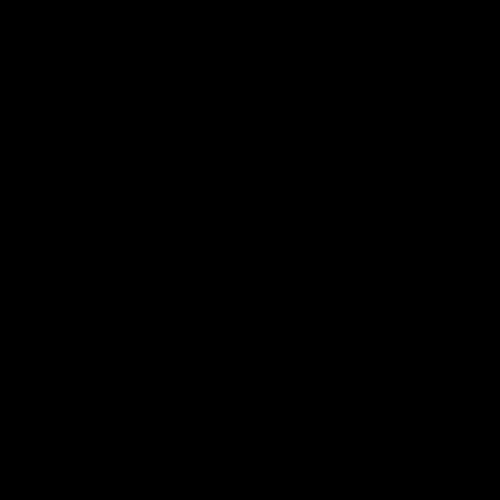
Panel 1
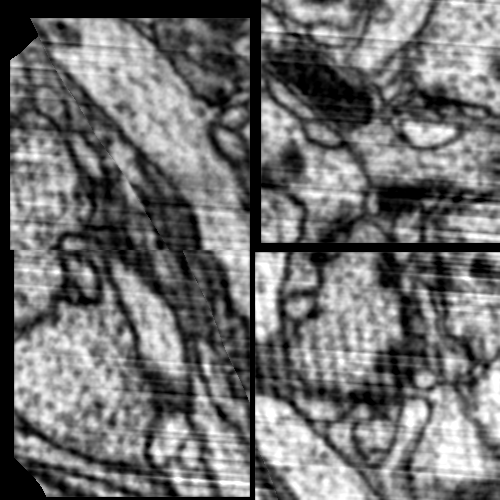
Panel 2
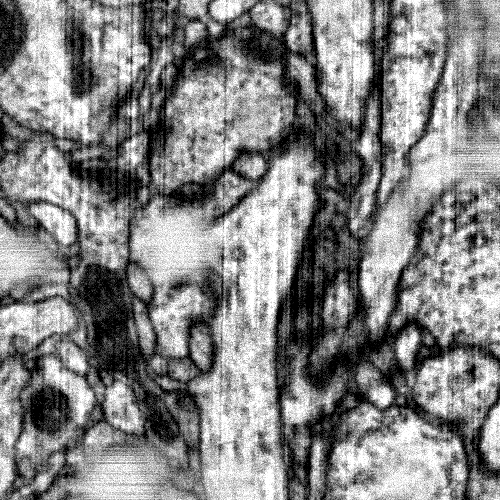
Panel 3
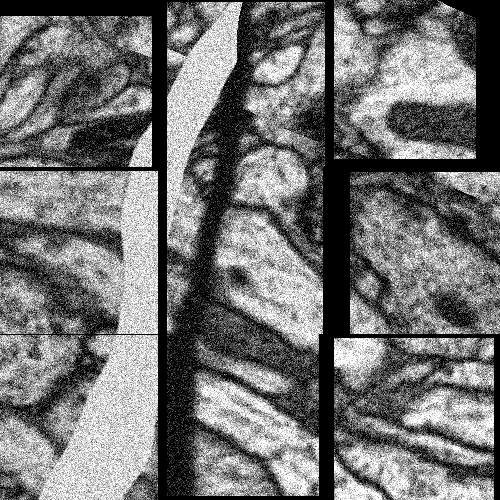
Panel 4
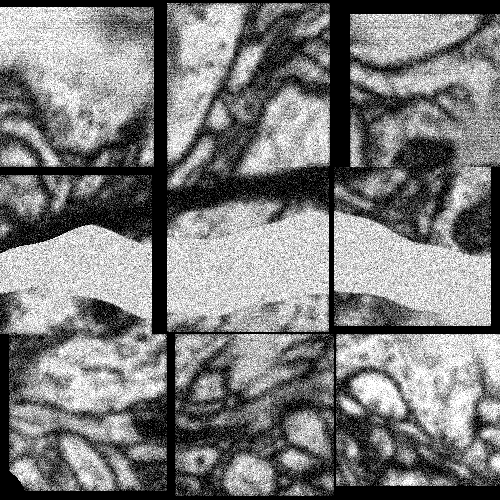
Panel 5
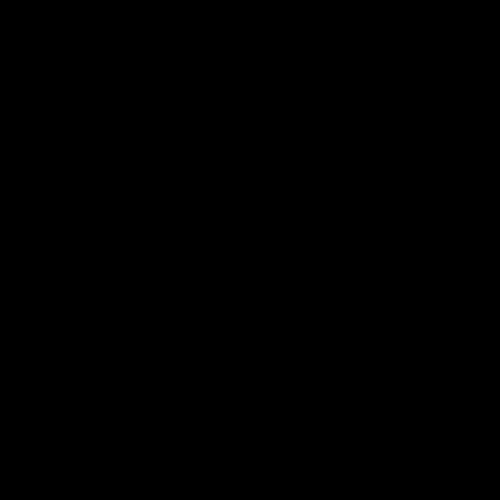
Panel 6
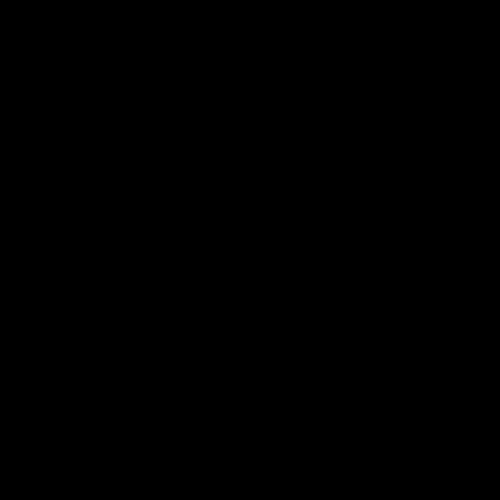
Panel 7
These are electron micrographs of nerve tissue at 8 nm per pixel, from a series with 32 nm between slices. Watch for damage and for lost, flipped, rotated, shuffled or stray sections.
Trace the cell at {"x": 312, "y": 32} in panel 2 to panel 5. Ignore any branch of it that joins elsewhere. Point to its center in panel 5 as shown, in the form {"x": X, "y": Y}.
{"x": 300, "y": 462}

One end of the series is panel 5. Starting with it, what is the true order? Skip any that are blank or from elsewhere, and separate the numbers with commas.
5, 4, 3, 2

